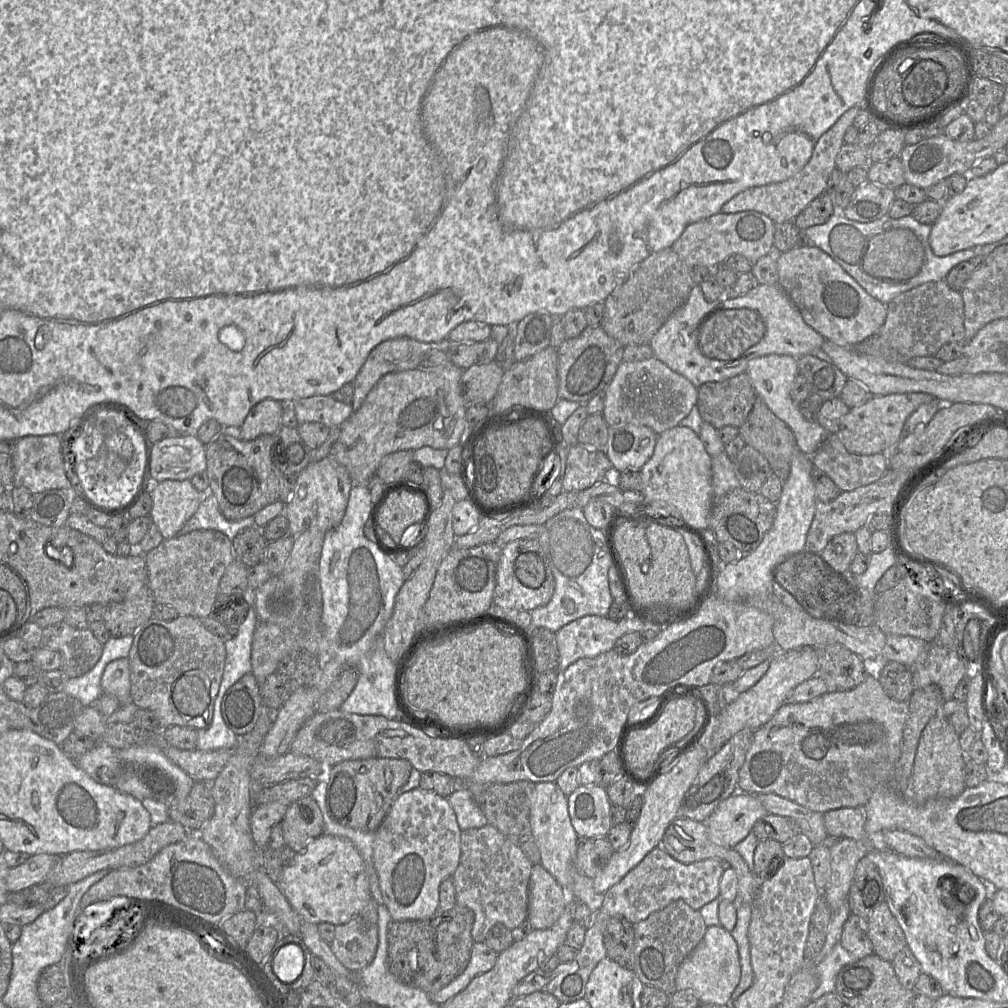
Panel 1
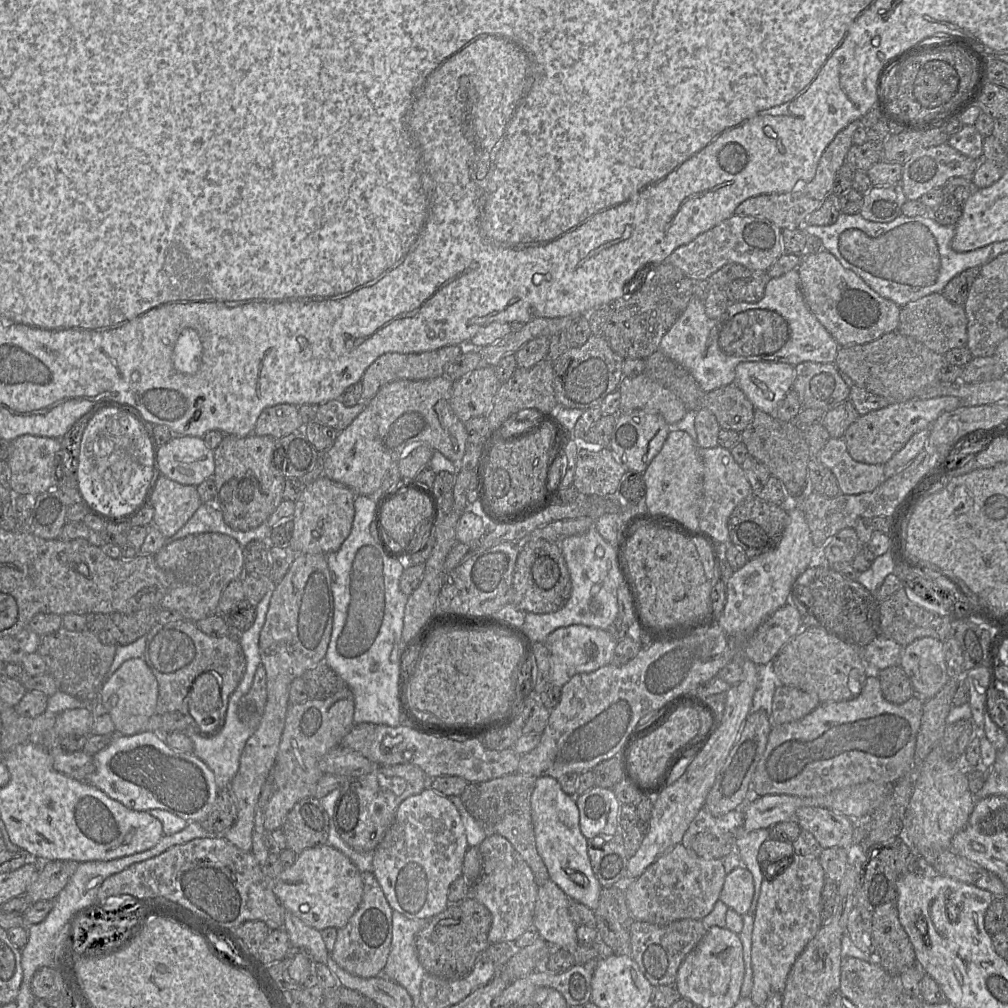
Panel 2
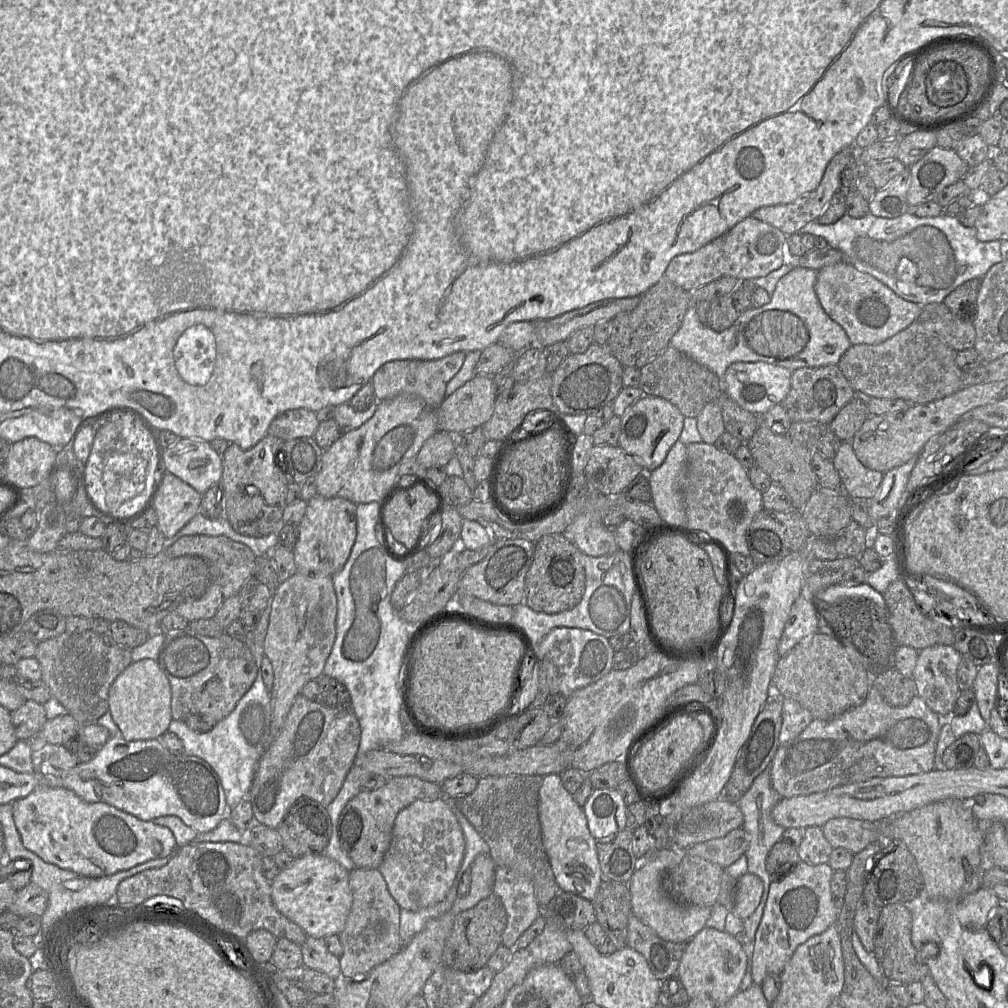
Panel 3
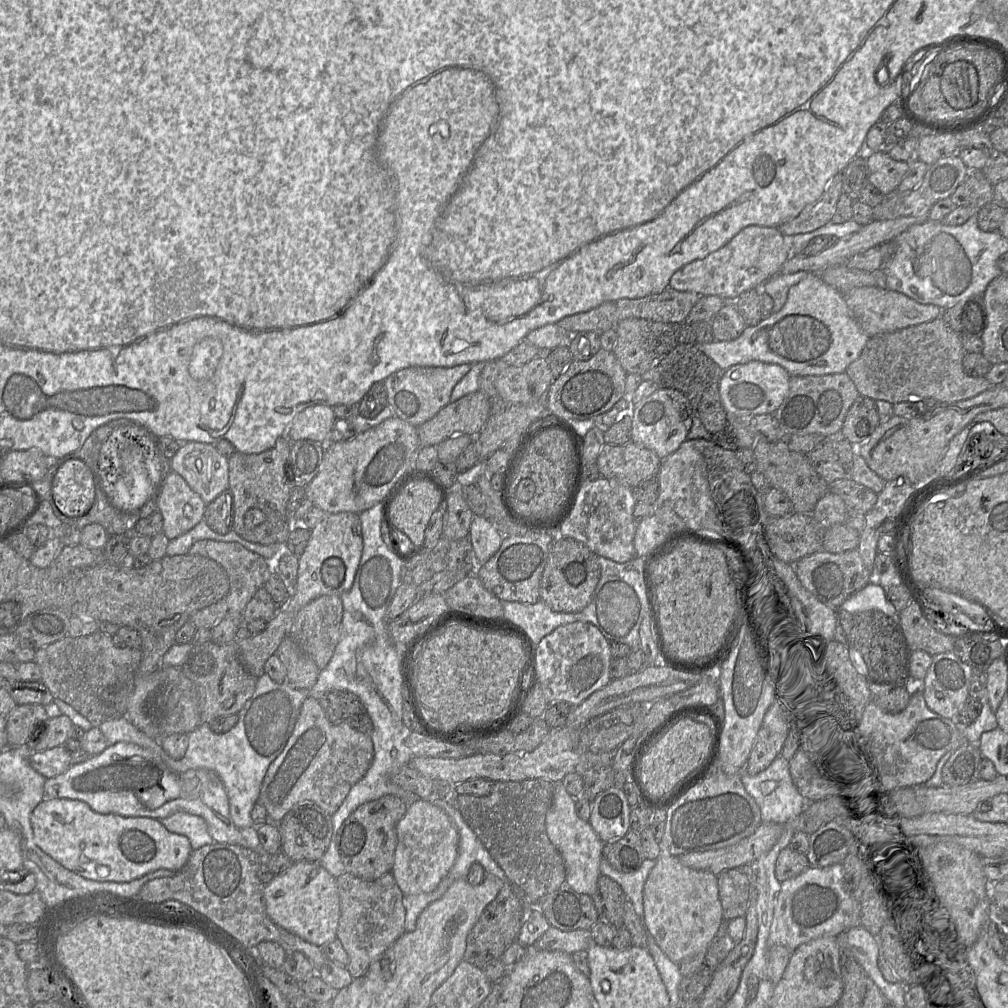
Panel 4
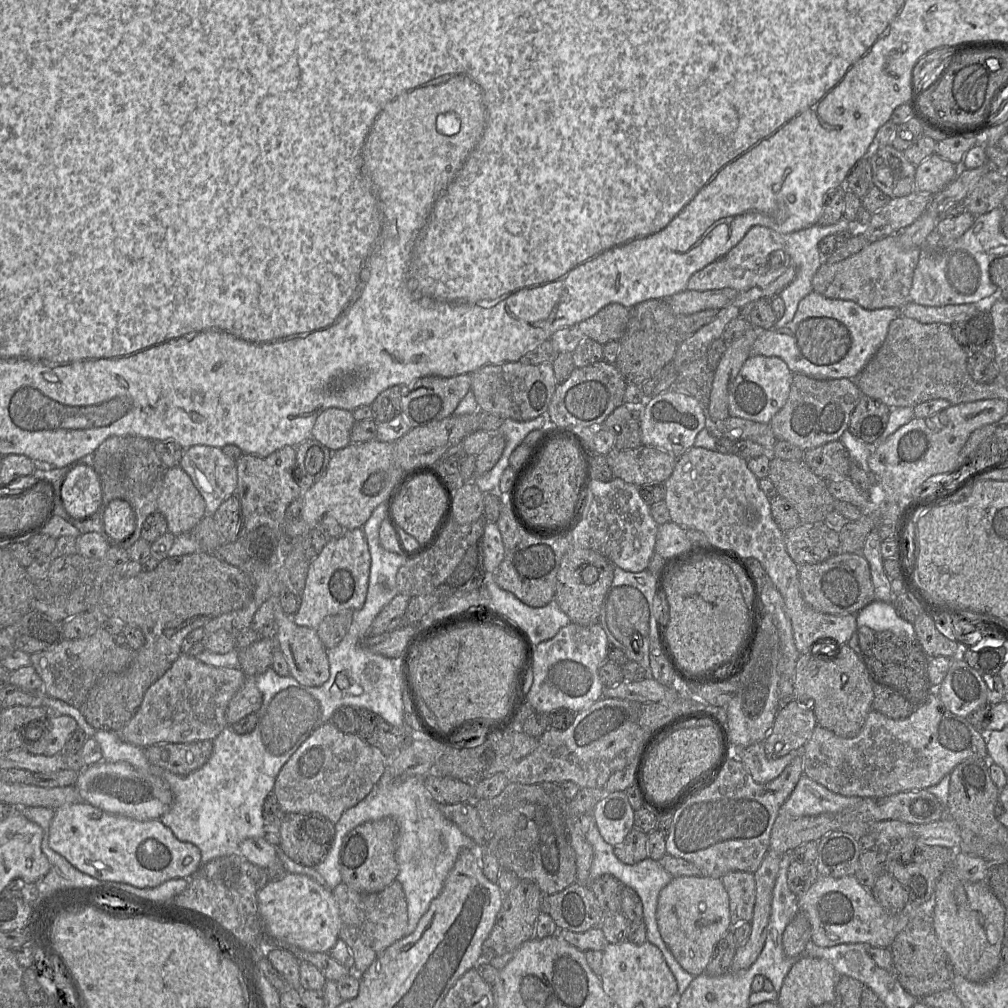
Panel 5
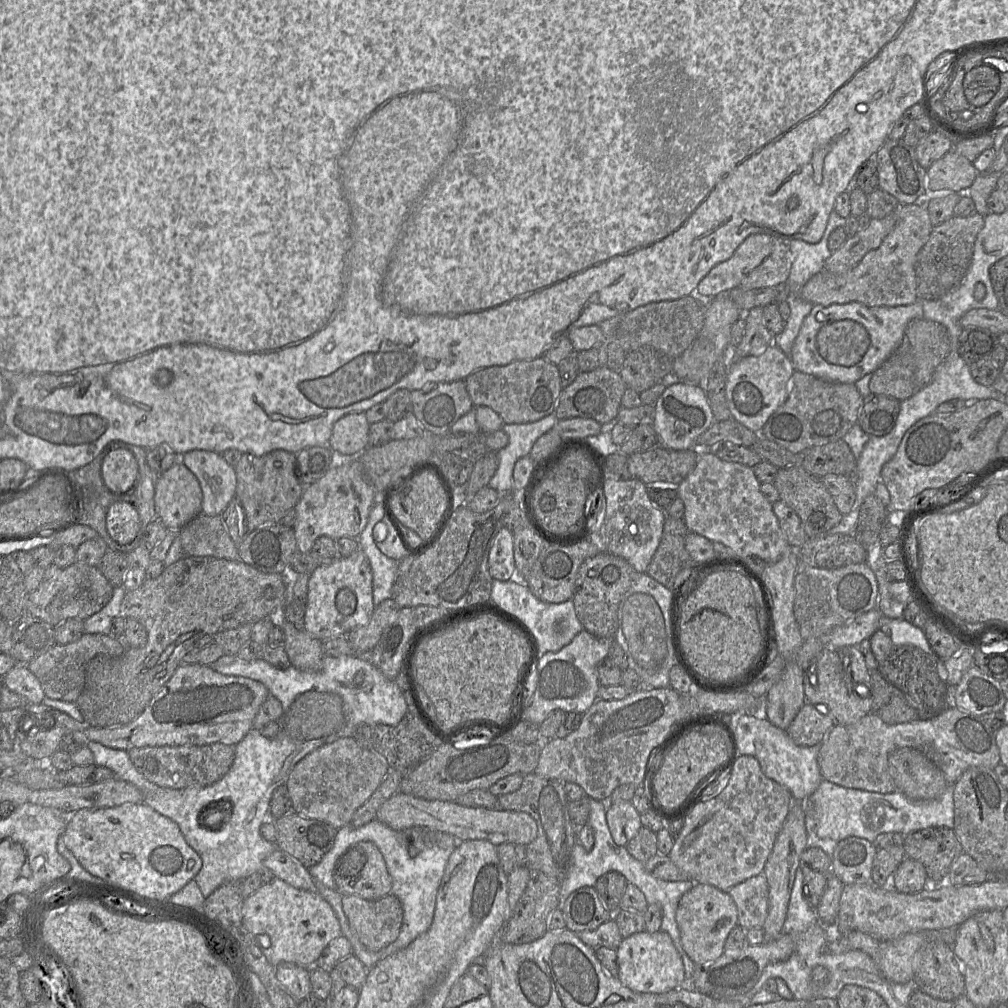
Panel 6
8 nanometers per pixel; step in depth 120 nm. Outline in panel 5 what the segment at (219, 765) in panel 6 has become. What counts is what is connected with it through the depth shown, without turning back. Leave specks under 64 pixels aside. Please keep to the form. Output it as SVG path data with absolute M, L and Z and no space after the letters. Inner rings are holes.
M212 740L159 743L144 749L146 758L151 765L181 776L200 769L210 758L212 751Z

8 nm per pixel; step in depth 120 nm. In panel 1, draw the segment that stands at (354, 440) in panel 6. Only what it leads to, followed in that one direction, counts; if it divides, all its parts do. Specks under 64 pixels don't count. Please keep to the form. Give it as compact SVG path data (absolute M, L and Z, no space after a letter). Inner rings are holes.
M264 399L249 412L237 434L244 440L262 435L277 435L282 426L284 404L274 399Z

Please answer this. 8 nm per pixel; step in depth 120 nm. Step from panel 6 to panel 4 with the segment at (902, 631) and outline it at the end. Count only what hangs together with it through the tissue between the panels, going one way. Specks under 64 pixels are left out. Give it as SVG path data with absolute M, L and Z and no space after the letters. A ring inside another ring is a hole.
M875 579L848 597L838 610L854 614L869 609L880 609L890 617L898 617L899 614L887 599L886 589Z

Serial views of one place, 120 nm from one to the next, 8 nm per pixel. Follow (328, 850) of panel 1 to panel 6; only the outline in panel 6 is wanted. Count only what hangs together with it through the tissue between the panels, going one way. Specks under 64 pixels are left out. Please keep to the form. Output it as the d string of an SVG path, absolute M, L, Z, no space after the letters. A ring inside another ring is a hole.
M280 878L262 884L244 900L242 919L245 928L254 937L254 942L268 962L276 967L281 962L290 962L306 968L317 965L323 950L335 938L341 935L340 923L330 904L319 892L299 889Z

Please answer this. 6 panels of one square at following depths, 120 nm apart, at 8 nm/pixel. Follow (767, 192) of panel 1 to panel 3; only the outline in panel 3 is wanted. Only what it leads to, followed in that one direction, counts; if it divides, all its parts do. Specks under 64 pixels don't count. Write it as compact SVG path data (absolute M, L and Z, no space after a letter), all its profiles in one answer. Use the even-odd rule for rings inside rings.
M845 148L838 152L828 163L819 185L798 197L795 201L787 204L777 204L763 206L752 213L752 217L778 228L785 235L798 232L809 222L817 221L819 216L829 204L833 194L838 191L840 185L840 175L852 156L852 148Z

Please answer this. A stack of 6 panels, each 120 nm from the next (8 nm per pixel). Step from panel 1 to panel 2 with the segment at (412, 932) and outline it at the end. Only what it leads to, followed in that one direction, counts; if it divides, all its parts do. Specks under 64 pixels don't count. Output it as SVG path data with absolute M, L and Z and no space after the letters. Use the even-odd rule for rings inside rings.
M469 896L449 904L444 911L430 918L415 938L418 960L426 973L449 980L468 976L477 958L490 944L488 934L491 922L488 908Z

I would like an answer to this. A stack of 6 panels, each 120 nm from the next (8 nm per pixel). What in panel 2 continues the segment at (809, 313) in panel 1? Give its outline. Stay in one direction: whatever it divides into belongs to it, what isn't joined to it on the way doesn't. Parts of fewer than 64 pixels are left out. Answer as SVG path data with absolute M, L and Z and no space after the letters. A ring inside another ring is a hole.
M822 250L811 254L801 255L797 272L800 279L800 287L805 302L818 321L826 328L840 347L851 347L872 342L884 334L897 330L899 324L900 309L897 304L883 298L855 272L844 268L840 261L830 252Z

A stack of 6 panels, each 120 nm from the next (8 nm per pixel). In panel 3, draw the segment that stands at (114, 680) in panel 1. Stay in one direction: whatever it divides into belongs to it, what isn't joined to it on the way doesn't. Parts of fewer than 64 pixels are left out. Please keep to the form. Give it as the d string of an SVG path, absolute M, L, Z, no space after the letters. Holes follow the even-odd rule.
M142 659L132 662L115 679L109 689L109 712L127 741L160 739L172 721L171 687L157 661Z

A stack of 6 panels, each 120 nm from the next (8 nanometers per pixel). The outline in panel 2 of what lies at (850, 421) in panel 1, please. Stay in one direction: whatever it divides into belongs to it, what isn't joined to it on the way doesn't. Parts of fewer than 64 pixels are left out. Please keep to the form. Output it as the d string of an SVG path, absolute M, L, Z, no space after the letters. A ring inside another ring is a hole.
M941 396L930 399L910 399L900 403L890 403L879 410L860 415L845 431L843 439L850 456L858 462L884 465L895 453L901 450L917 432L930 429L943 413L961 407L961 401L954 396Z

